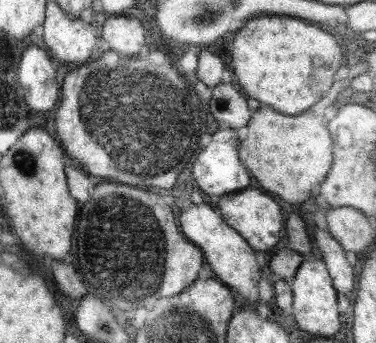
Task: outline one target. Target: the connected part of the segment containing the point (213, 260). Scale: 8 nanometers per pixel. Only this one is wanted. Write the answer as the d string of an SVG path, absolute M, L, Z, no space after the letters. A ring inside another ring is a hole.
M208 203L202 205L188 204L184 211L180 212L180 225L183 233L187 234L190 240L203 249L204 257L208 265L216 274L217 279L226 286L231 286L240 293L244 299L250 302L258 302L258 281L260 281L260 267L256 261L256 253L251 244L234 227L229 226Z

